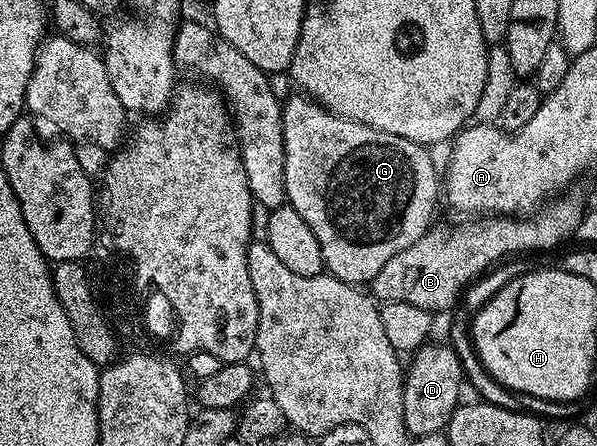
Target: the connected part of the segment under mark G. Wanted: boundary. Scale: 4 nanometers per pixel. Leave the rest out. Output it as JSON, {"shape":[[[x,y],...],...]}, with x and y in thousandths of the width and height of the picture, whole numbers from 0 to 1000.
{"shape":[[[513,215],[487,217],[472,229],[474,238],[474,300],[477,303],[477,428],[481,430],[479,457],[491,462],[497,482],[524,509],[524,527],[531,527],[531,545],[538,545],[538,572],[546,610],[554,619],[571,626],[578,635],[596,643],[613,641],[678,554],[692,554],[698,536],[714,527],[715,516],[724,511],[722,484],[729,478],[729,457],[739,451],[739,397],[722,363],[720,341],[710,327],[692,321],[685,312],[672,312],[665,303],[652,303],[645,294],[631,294],[616,280],[606,280],[596,271],[586,271],[576,262],[566,262],[553,253],[541,235],[516,222]]]}

